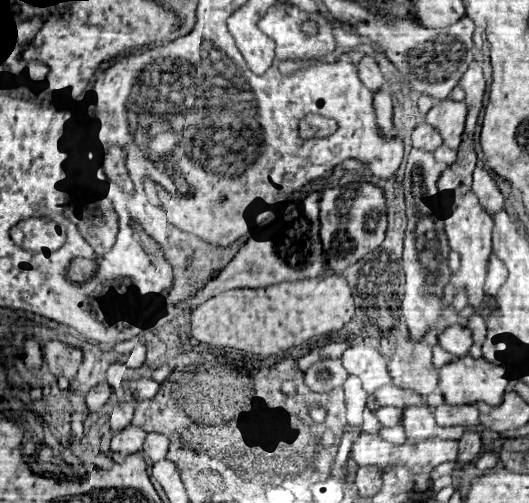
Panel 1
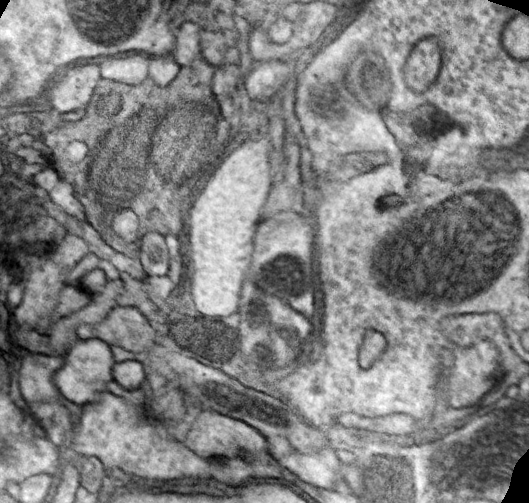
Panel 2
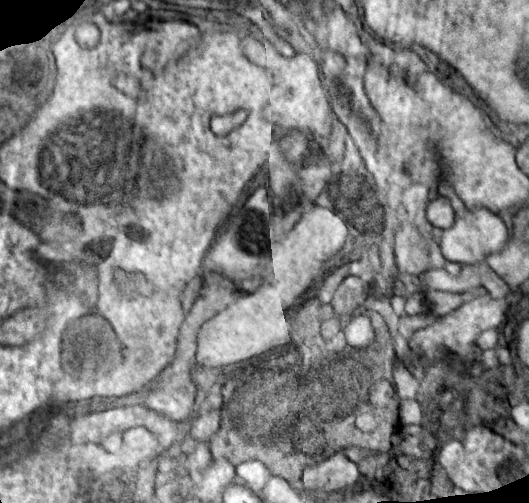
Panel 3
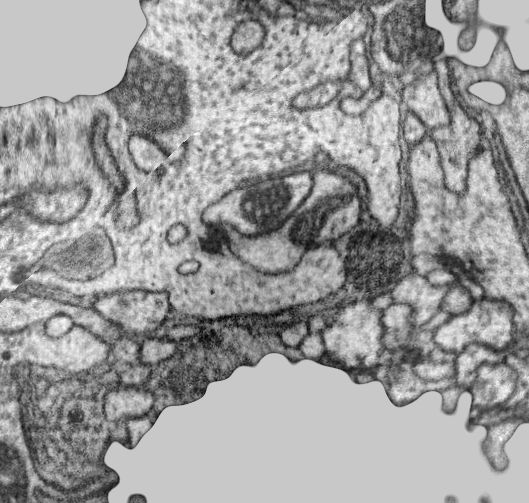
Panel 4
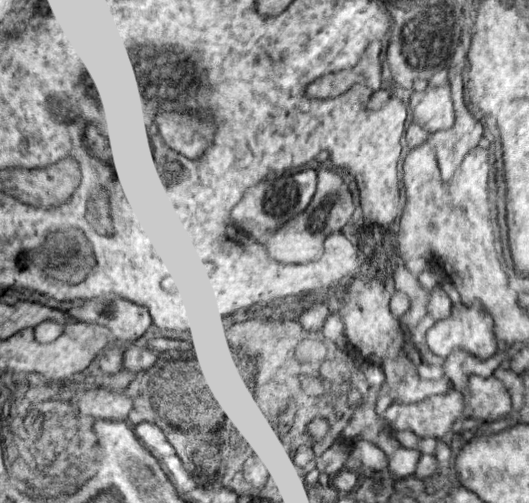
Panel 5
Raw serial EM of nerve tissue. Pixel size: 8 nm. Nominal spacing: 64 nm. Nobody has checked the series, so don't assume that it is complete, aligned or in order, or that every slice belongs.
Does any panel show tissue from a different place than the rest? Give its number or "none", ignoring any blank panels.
none

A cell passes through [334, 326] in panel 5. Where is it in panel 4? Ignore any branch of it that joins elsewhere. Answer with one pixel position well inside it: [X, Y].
[313, 348]

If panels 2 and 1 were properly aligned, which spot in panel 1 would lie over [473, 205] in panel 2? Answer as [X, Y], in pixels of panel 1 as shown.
[144, 130]

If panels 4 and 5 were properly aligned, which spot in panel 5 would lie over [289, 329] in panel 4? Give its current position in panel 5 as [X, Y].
[312, 314]

